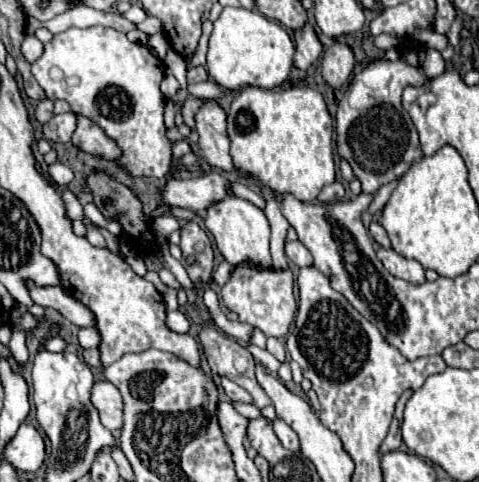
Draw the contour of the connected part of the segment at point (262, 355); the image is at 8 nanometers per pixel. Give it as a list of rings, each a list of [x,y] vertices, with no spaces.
[[[250,344],[247,347],[247,350],[251,352],[256,363],[263,365],[268,371],[272,373],[277,372],[281,366],[281,363],[266,349],[263,350],[253,344]]]

